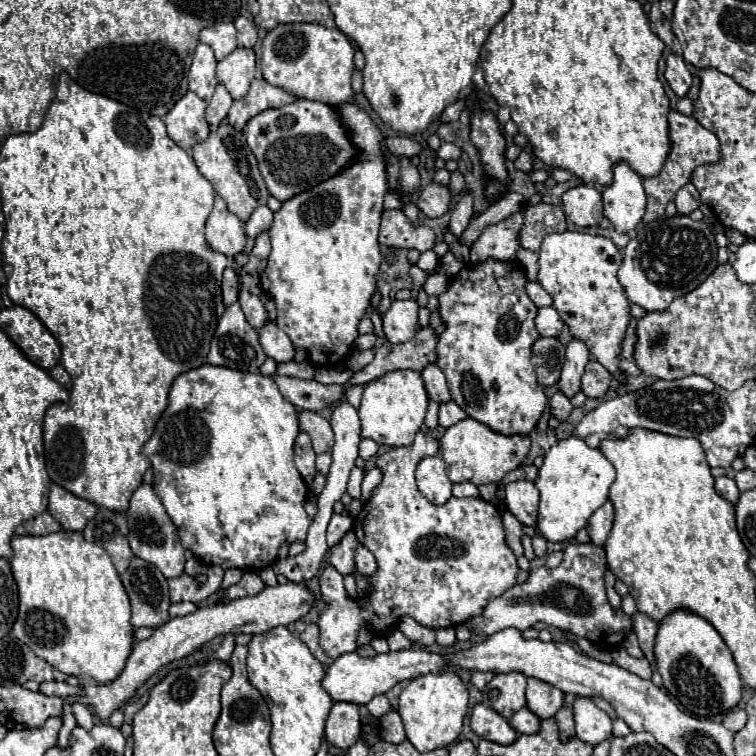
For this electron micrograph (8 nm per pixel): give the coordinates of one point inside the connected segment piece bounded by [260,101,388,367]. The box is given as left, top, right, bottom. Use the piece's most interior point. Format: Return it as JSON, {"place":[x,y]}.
{"place":[321,273]}

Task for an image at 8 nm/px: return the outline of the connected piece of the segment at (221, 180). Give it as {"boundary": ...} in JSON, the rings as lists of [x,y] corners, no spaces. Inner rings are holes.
{"boundary":[[[224,121],[216,131],[210,131],[206,141],[192,147],[192,157],[200,173],[214,185],[216,193],[226,201],[228,211],[238,215],[242,221],[248,221],[256,207],[266,205],[270,193],[262,181],[258,161],[252,155],[242,131],[236,131],[232,125]]]}

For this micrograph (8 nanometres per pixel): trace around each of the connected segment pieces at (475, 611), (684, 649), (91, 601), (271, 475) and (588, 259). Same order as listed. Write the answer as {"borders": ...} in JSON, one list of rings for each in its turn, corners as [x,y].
{"borders":[[[[418,431],[414,443],[410,447],[392,447],[384,455],[378,455],[376,467],[382,471],[382,481],[374,487],[372,497],[364,503],[360,515],[354,519],[354,533],[362,545],[376,557],[378,571],[370,577],[372,593],[364,599],[352,601],[346,595],[342,585],[342,575],[334,567],[326,567],[320,575],[322,597],[328,603],[328,609],[322,611],[318,619],[320,627],[320,647],[328,657],[336,659],[356,649],[356,635],[362,623],[370,625],[374,633],[388,635],[398,627],[402,615],[410,615],[420,625],[440,629],[450,627],[452,623],[466,623],[468,619],[482,615],[484,607],[490,599],[500,597],[508,587],[516,585],[516,557],[504,541],[502,519],[496,507],[482,497],[450,497],[444,505],[434,505],[416,487],[414,469],[427,456],[435,456],[439,452],[438,439],[432,433]]],[[[678,609],[660,621],[654,645],[656,669],[672,697],[696,717],[714,719],[734,709],[742,699],[742,679],[720,633],[702,617]]],[[[58,531],[52,535],[18,535],[12,539],[14,557],[10,561],[12,575],[18,585],[20,609],[12,627],[12,635],[26,643],[38,657],[46,659],[58,671],[92,679],[96,683],[114,681],[126,665],[134,643],[134,627],[130,625],[130,601],[114,569],[108,553],[96,543],[88,543],[82,533]]],[[[204,363],[174,379],[168,407],[142,453],[152,463],[154,489],[176,525],[184,549],[208,565],[258,571],[278,559],[282,543],[306,539],[312,523],[304,509],[308,485],[292,459],[298,431],[298,409],[280,395],[272,377]]],[[[564,231],[550,233],[544,237],[538,251],[540,285],[552,295],[554,309],[560,313],[562,321],[570,327],[574,339],[586,343],[590,355],[604,365],[618,383],[626,383],[624,371],[620,369],[620,351],[630,323],[630,305],[624,295],[624,287],[616,279],[616,271],[622,263],[622,251],[612,243],[610,237]]]]}

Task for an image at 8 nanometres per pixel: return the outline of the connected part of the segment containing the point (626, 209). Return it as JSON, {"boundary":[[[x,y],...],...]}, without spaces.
{"boundary":[[[624,161],[614,165],[614,181],[602,189],[604,215],[616,231],[632,231],[644,217],[646,195],[642,177]]]}

